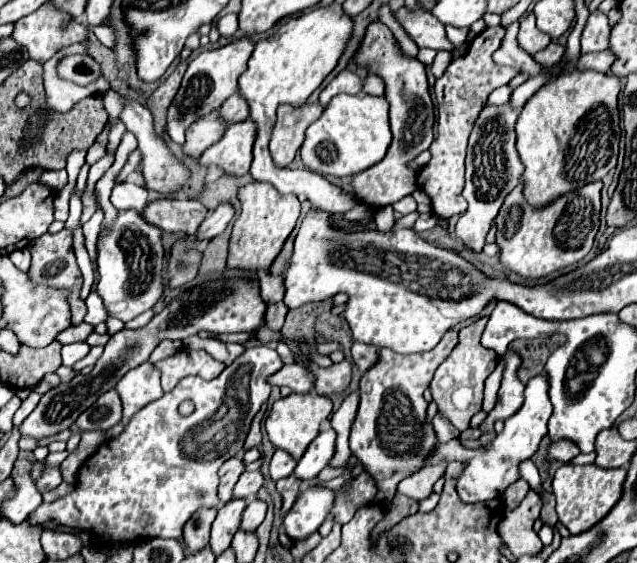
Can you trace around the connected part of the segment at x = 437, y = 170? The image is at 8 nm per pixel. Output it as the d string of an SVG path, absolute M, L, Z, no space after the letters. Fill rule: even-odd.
M488 27L480 35L474 37L474 41L468 47L468 53L454 59L448 65L448 71L436 81L436 101L438 101L438 137L430 145L432 159L430 163L420 171L418 175L418 187L422 187L430 199L432 199L432 211L440 219L450 219L454 215L462 215L468 209L468 203L462 197L464 189L464 157L466 157L466 145L470 137L470 127L474 127L474 119L478 117L478 111L486 105L488 95L500 87L508 85L510 79L514 79L520 71L516 67L502 67L496 65L492 59L492 53L500 47L504 39L504 27Z

